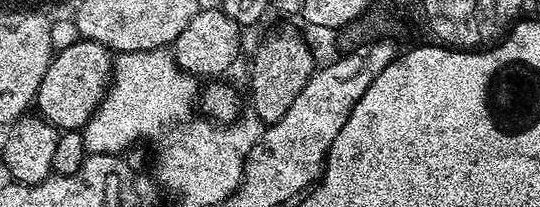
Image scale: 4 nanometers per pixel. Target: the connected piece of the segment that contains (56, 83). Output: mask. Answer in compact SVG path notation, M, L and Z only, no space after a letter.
M79 38L72 45L61 48L51 58L44 73L44 81L40 81L37 114L58 128L59 132L77 131L86 126L94 110L102 104L106 88L111 82L112 52L90 39Z

